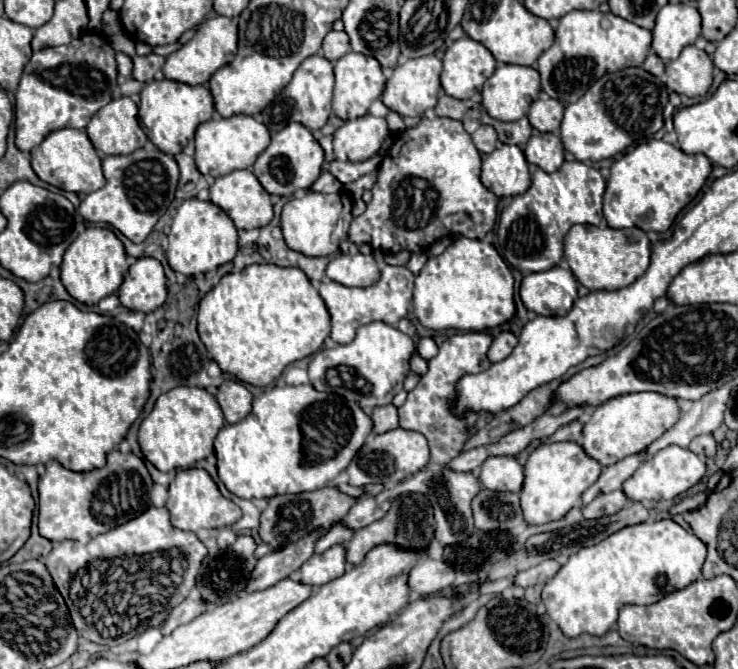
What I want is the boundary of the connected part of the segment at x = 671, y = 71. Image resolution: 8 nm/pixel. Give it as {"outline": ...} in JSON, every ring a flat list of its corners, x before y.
{"outline":[[686,46,682,54,666,64,666,86,684,96,704,96,712,84,714,64,704,50]]}

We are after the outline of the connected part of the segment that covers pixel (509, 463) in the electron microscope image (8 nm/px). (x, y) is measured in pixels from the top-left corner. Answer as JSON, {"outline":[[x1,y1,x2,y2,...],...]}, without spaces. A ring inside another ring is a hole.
{"outline":[[490,456,480,466,480,482,488,490,518,492,524,482,524,470,512,456]]}

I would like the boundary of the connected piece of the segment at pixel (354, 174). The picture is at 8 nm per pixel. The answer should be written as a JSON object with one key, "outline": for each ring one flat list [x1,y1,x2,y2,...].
{"outline":[[372,158,366,162,342,162,342,160,334,160,330,162,330,172,342,182,342,184,350,184,354,180,358,180,360,176,372,172,376,168,378,162,374,162]]}

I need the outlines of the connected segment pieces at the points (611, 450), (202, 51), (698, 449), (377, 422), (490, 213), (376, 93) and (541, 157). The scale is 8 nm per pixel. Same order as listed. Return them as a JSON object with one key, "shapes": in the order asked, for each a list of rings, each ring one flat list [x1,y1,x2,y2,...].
{"shapes":[[[638,392,610,398,592,410,592,416,582,428,582,450,594,458,602,468,636,454,656,438,660,438,680,416,680,408,674,398,658,392]],[[212,16,212,18,206,18,198,28,196,28,196,34,192,40,188,40,180,50,172,52,168,58,166,58,166,64,162,66,162,72,166,78,170,80,176,80,176,82,184,82,184,84,190,84,190,86,196,86,196,84,204,84,210,80,210,76,230,64,234,60,234,54,236,54,236,42,238,42,238,26,236,26,236,20,228,18,228,16]],[[702,434,702,436,694,438,688,448,690,448,694,454,698,454,698,456,708,458,708,456,712,456,712,454,718,450,718,442,716,442,710,434]],[[386,404,386,406,378,406,372,412,372,420,374,420,374,434,384,434,388,430,398,428,398,412,394,404]],[[436,116,434,120,420,118,414,126,406,128,406,130,394,140,392,148,390,148,388,154,384,156,384,160,382,160,382,164,380,164,378,180,376,180,376,184,374,184,374,188,372,188,372,194,374,194,374,196,372,196,372,200,370,200,366,212,360,214,360,216,356,216,356,218,352,220,350,230,348,230,348,240,350,240,354,246,370,244,374,250,386,250,386,252,390,252,390,254,398,254,398,252,402,252,402,250,408,250,408,252,414,252,414,254,426,252,432,242,436,242,436,240,440,240,440,238,444,238,444,236,450,236,450,234,462,234,462,236,468,236,468,238,478,238,478,240,482,240,482,238,494,228,494,224,496,224,498,198,496,198,496,194,494,194,492,190,488,190,488,188,480,182,480,164,482,164,482,156,480,156,480,152,476,150,476,146,472,144,472,138,470,138,470,134,464,130,462,122,452,120,452,118,438,118,438,116]],[[348,52,344,54,336,64,334,64,334,74,336,74,336,84,334,84,334,100,332,100,332,110,338,118,342,120,352,120,358,116,364,116,370,108,370,104,380,98,384,92,386,78,382,74,382,68,376,58,370,58,366,54,358,52]],[[534,134,526,148,524,148,526,160,530,164,540,166,544,172,554,172,564,162,564,146,560,136,556,134]]]}

